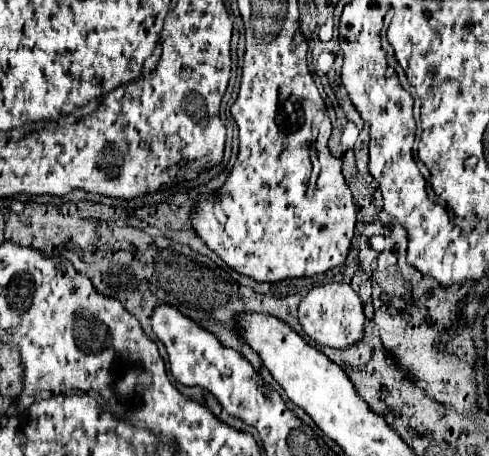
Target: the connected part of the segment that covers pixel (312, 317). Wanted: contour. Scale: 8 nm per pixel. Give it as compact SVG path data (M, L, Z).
M331 282L325 286L313 288L299 304L299 322L303 330L323 346L331 348L347 348L361 340L363 328L365 328L365 314L363 304L355 290L349 284L343 282Z

